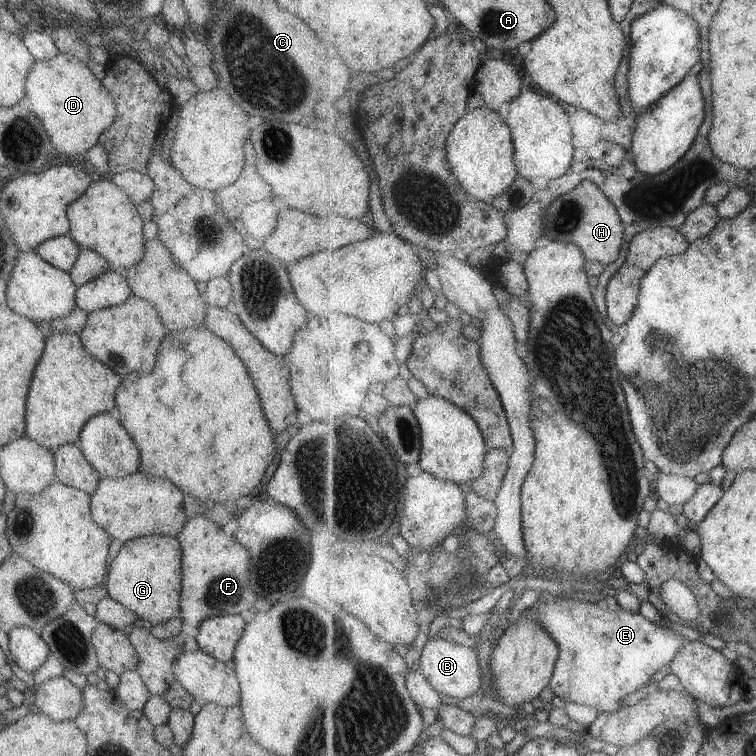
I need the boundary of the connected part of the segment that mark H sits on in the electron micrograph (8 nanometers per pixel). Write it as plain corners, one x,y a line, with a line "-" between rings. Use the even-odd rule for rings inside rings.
584,179
573,191
553,200
541,218
545,238
577,244
583,250
585,260
606,266
619,258
621,246
625,242
625,226
613,202
595,182

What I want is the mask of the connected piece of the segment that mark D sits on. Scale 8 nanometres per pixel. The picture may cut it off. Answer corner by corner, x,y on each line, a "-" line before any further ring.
58,53
48,60
34,60
25,76
25,101
31,114
41,120
53,152
81,155
98,144
99,136
115,119
115,104
86,64
75,56

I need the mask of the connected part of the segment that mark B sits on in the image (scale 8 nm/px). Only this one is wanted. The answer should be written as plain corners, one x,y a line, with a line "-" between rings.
437,637
427,641
420,656
419,670
425,678
441,694
452,696
453,698
469,698
473,694
478,694
479,689
484,689
483,676
481,676
481,666
479,666
480,655
483,651
461,646
451,640
442,640

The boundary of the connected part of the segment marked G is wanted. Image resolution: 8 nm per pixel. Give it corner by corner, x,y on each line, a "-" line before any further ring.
147,535
126,540
106,572
107,596
151,625
179,617
181,551
177,537

